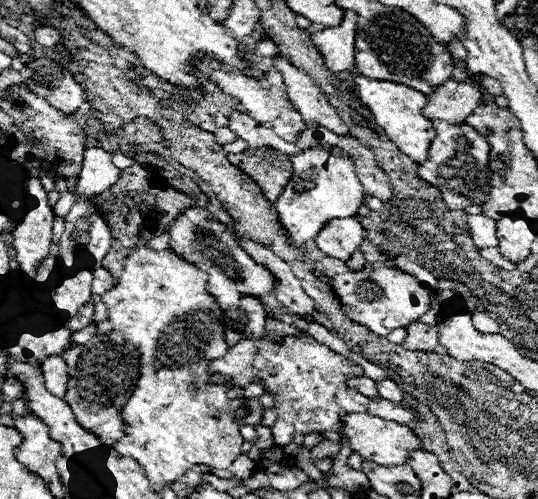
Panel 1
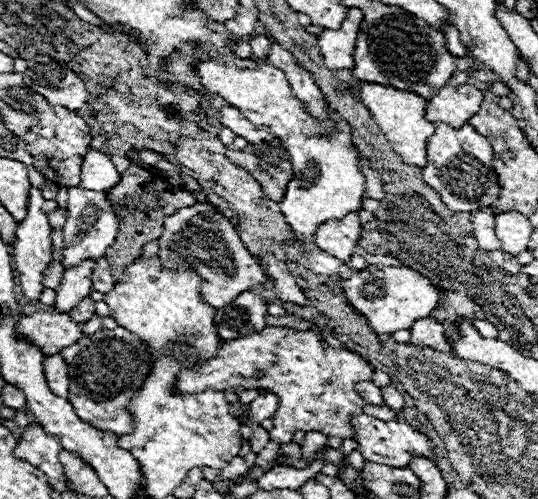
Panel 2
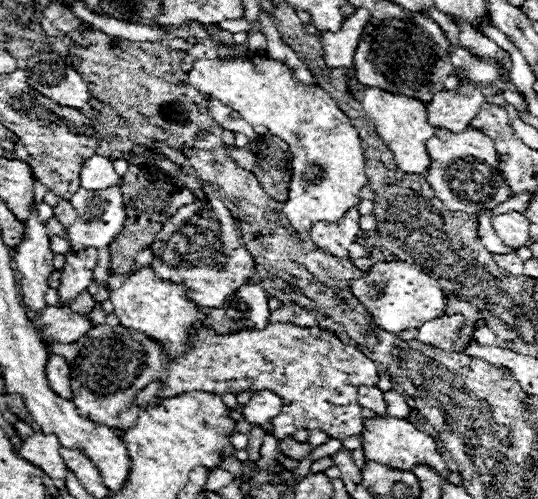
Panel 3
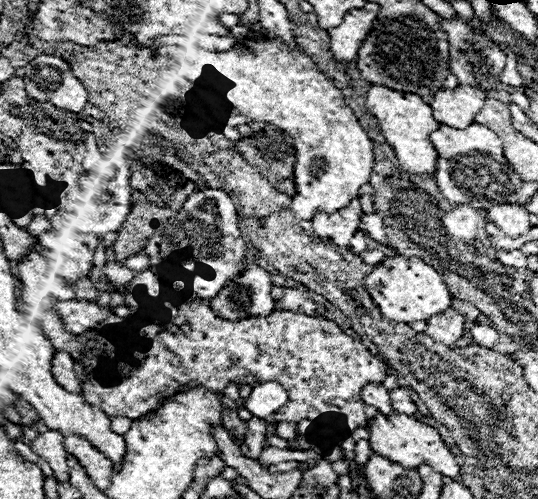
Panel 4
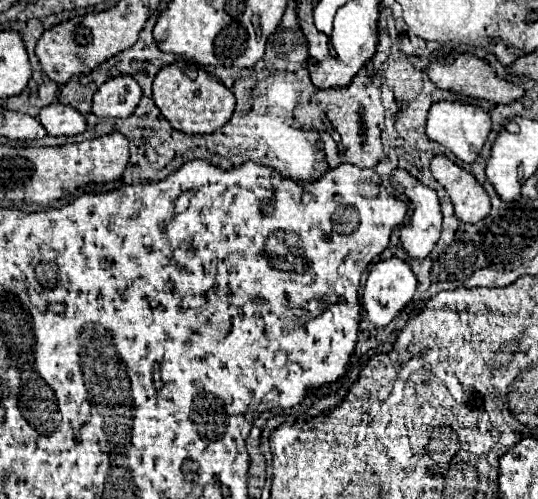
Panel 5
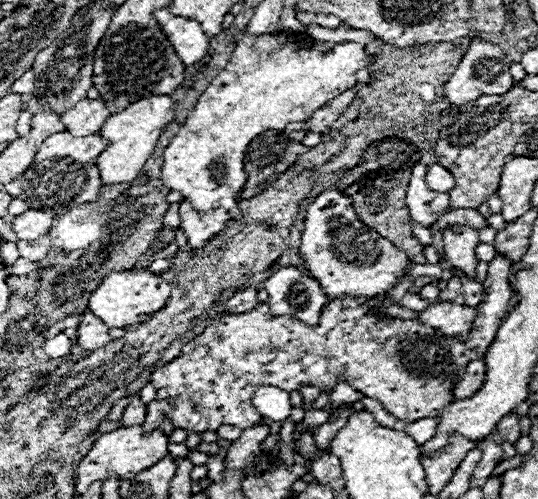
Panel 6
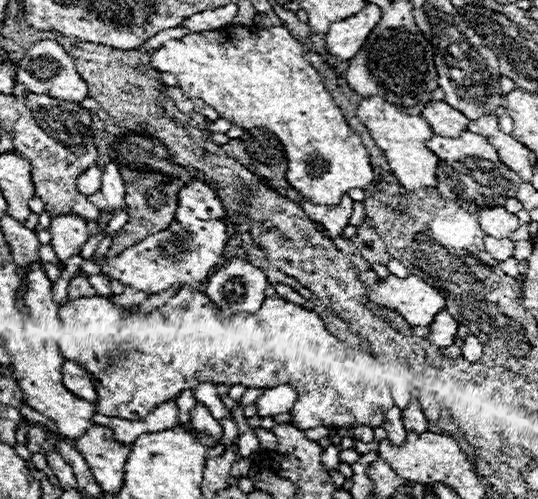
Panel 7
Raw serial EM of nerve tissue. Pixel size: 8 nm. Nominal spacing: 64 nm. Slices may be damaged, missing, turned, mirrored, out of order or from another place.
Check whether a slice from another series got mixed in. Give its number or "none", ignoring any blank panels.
5

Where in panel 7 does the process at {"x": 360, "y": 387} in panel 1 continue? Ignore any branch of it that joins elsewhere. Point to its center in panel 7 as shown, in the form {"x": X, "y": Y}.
{"x": 397, "y": 433}

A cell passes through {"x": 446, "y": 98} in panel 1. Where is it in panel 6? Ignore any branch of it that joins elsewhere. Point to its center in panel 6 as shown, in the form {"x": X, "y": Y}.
{"x": 88, "y": 115}

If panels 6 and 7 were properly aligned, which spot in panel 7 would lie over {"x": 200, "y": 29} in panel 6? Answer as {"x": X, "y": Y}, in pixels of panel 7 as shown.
{"x": 330, "y": 27}

